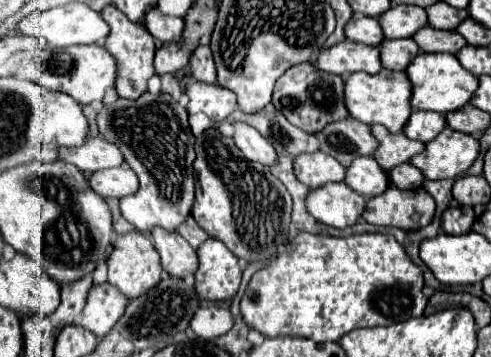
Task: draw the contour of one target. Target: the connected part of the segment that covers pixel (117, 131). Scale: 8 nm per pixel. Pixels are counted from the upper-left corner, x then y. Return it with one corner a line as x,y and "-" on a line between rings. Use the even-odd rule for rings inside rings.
142,93
138,99
124,99
118,97
114,103
104,105
96,115
98,131
100,135
114,143
122,155
124,161
130,165
130,169
138,175
140,187
136,193
120,199
120,211
126,221
130,221
138,231
150,233
152,227
160,225
164,229
176,229
186,215
190,213
192,201
194,201
194,135
188,125
188,113
186,109
172,99
168,93

